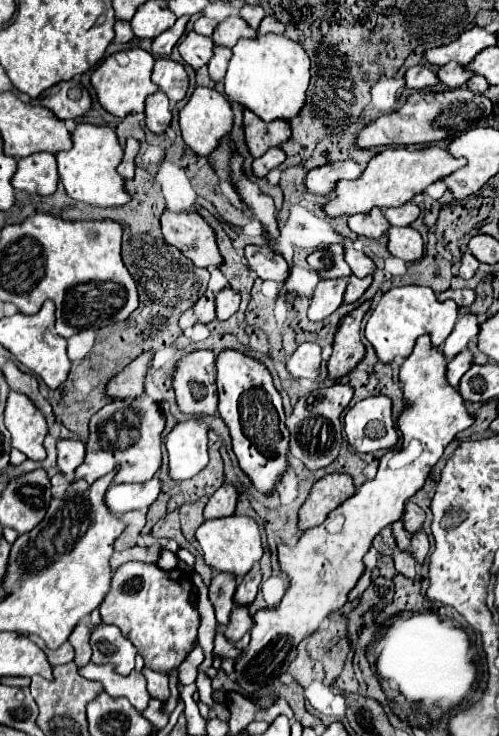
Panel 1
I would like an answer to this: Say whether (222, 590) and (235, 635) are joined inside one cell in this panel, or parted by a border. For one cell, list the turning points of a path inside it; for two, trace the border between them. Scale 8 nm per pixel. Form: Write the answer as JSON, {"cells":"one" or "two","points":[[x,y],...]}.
{"cells":"two","points":[[221,629],[225,628],[229,624],[230,614],[231,611],[234,609],[235,605]]}

